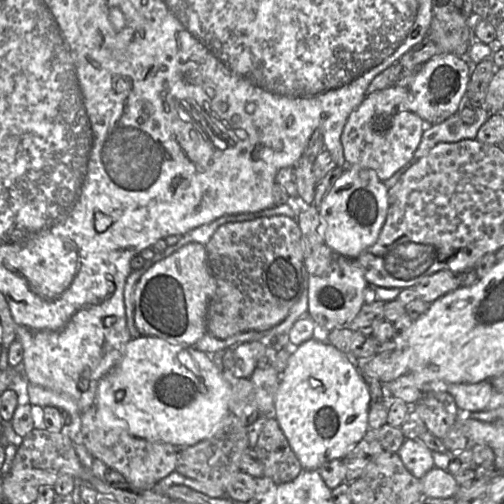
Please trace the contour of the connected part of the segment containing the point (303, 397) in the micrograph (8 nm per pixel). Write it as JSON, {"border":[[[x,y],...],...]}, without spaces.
{"border":[[[311,338],[293,348],[280,375],[274,418],[302,469],[317,471],[327,461],[343,459],[364,437],[371,397],[357,367],[329,342]]]}

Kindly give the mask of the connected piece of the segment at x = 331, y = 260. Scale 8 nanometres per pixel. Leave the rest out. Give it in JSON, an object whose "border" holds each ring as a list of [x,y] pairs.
{"border":[[[325,243],[304,259],[308,274],[308,315],[323,331],[331,331],[349,323],[364,303],[364,291],[369,286],[361,265],[355,258],[345,257]]]}

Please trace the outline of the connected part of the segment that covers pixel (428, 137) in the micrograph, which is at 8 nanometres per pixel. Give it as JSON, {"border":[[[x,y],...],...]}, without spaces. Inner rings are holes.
{"border":[[[465,95],[461,101],[459,110],[446,119],[444,122],[434,125],[427,125],[412,159],[389,179],[383,181],[385,186],[391,188],[396,184],[399,178],[421,157],[426,155],[432,148],[440,143],[454,143],[461,140],[475,139],[480,127],[488,120],[492,114],[484,105],[472,104]],[[465,106],[477,106],[477,119],[471,123],[464,123],[459,115],[459,110]]]}

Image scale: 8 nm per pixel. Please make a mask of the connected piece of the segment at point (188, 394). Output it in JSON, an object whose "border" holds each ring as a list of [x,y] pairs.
{"border":[[[140,336],[128,342],[122,361],[99,381],[95,407],[98,420],[107,429],[123,429],[134,437],[171,444],[181,449],[214,433],[230,412],[231,393],[232,383],[221,375],[211,355],[197,350],[194,345]]]}

